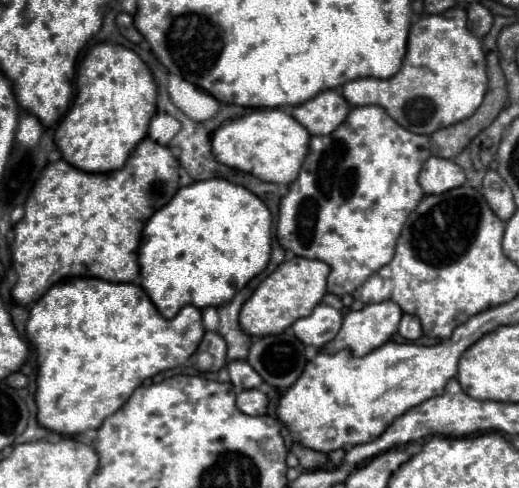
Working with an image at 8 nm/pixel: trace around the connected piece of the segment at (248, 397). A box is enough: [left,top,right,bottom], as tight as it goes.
[236,389,268,415]

